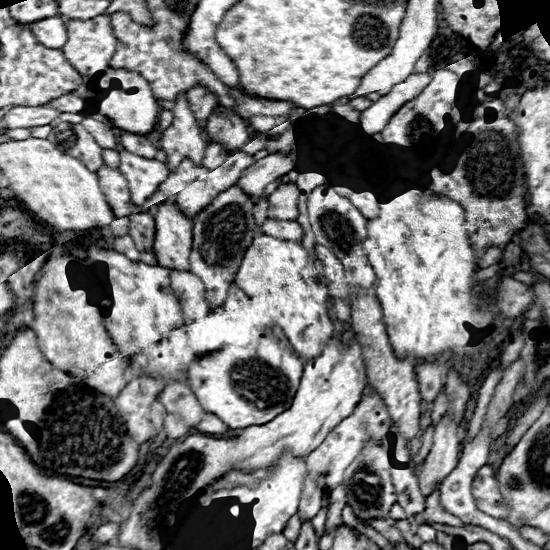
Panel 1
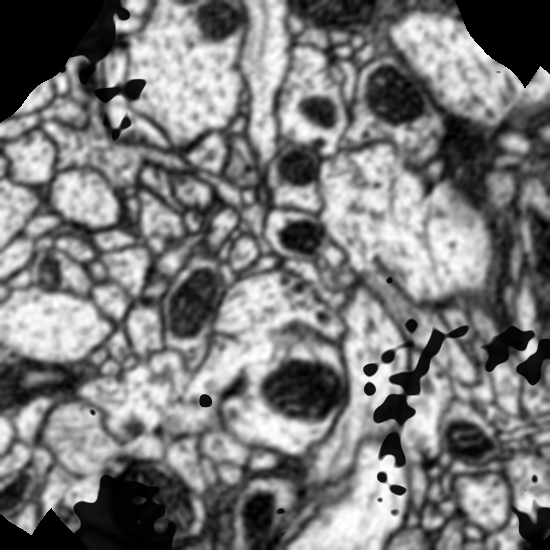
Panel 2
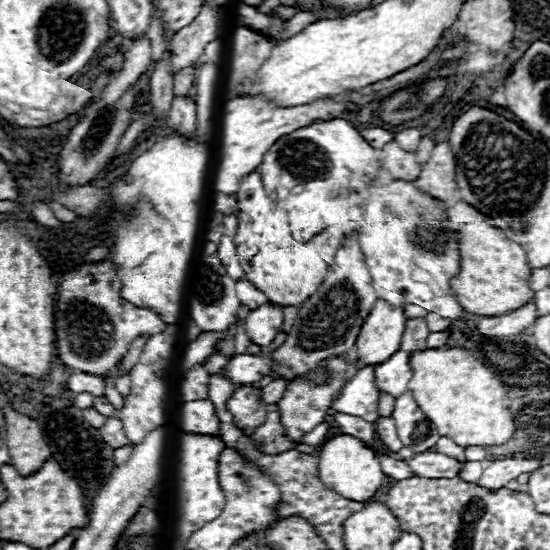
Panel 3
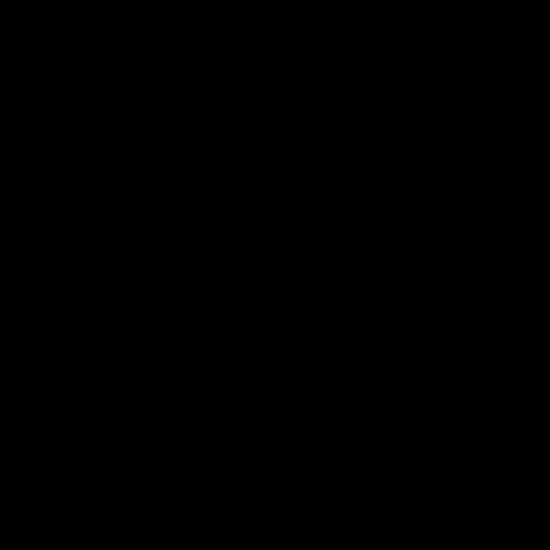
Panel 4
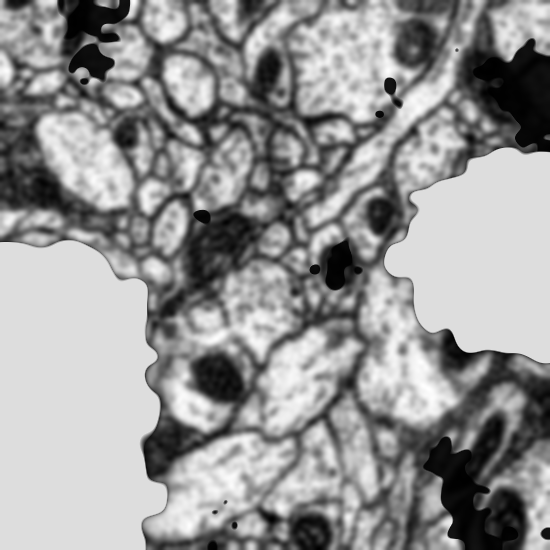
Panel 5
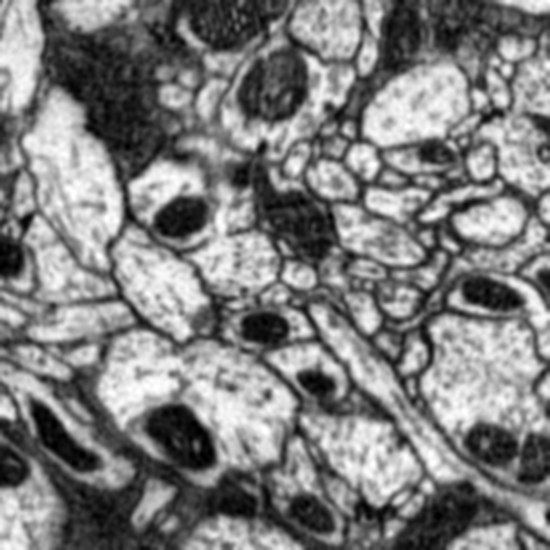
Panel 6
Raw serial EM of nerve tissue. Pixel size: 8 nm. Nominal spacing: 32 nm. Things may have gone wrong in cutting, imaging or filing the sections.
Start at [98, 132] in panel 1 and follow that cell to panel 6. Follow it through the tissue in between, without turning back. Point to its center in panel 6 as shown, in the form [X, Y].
[433, 182]

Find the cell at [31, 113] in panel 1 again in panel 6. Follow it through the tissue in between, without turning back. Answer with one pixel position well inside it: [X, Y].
[481, 162]

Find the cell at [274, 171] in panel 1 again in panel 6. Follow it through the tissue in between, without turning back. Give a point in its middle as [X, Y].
[367, 317]

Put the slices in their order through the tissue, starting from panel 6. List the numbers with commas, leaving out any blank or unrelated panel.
6, 5, 3, 2, 1

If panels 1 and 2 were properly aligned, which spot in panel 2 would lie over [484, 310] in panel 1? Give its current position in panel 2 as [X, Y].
[471, 219]

